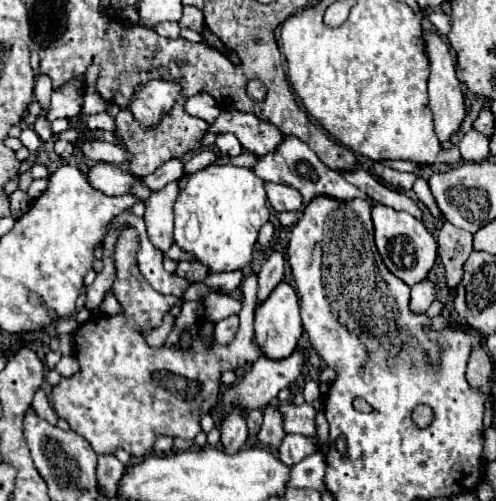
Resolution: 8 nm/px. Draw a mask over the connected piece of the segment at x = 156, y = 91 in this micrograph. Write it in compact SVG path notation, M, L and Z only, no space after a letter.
M151 80L141 92L137 92L135 100L131 102L135 120L139 120L143 128L153 128L161 120L161 114L175 104L179 92L181 88L175 82Z

